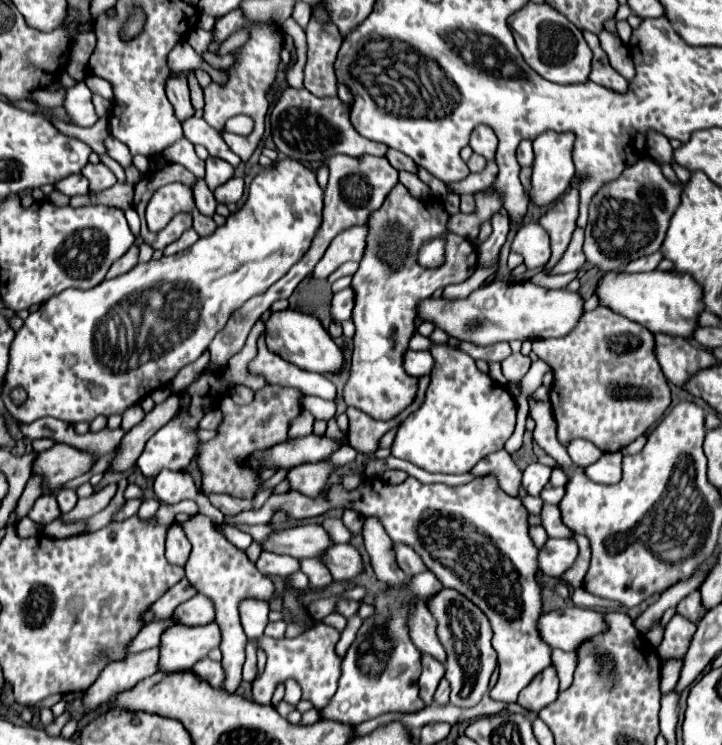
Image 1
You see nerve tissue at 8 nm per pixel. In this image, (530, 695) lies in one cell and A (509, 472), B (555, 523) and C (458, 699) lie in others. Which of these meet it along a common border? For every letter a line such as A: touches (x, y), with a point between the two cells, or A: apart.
A: apart
B: apart
C: apart

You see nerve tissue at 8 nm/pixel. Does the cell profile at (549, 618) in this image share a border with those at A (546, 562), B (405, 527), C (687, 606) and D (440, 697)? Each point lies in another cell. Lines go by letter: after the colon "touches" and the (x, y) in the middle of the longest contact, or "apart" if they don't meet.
A: apart
B: touches (541, 634)
C: apart
D: apart

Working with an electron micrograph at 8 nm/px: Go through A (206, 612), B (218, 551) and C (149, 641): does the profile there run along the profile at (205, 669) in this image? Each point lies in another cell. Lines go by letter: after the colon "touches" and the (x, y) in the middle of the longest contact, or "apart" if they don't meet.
A: apart
B: touches (223, 674)
C: apart

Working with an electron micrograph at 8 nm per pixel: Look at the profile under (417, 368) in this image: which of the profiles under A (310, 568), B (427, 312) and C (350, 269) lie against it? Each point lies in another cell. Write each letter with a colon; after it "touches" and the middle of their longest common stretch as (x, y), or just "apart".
A: apart
B: apart
C: apart

